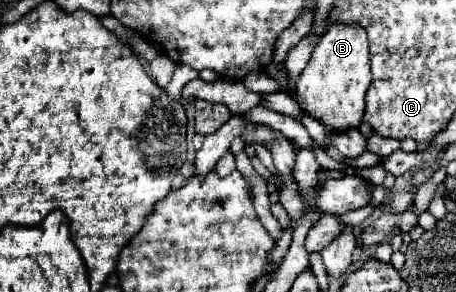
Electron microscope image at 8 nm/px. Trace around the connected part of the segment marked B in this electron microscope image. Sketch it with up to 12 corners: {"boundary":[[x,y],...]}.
{"boundary":[[332,22],[296,80],[298,104],[328,130],[358,128],[368,38]]}

